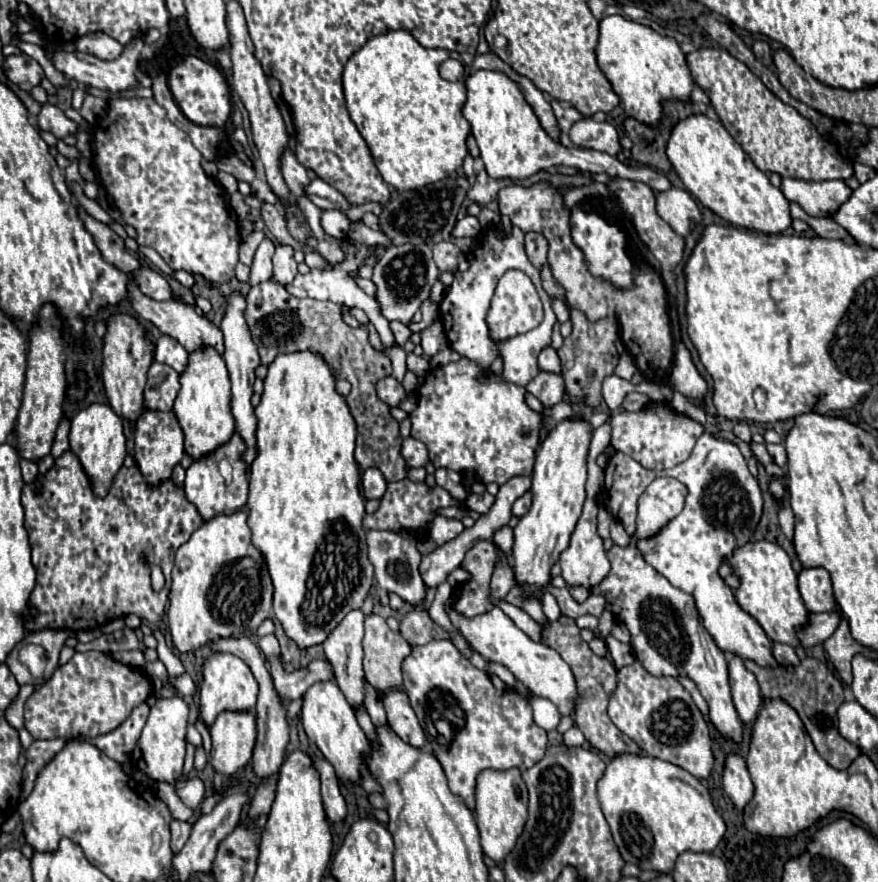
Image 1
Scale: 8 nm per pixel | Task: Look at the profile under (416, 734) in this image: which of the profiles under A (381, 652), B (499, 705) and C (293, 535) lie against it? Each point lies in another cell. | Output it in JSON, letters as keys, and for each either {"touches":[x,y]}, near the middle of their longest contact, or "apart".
{"A":{"touches":[393,691]},"B":{"touches":[417,719]},"C":"apart"}

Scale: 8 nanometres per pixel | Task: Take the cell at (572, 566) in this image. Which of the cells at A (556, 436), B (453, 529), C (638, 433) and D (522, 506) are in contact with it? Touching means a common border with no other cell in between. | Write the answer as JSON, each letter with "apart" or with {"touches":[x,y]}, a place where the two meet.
{"A":{"touches":[584,500]},"B":"apart","C":{"touches":[611,432]},"D":"apart"}

